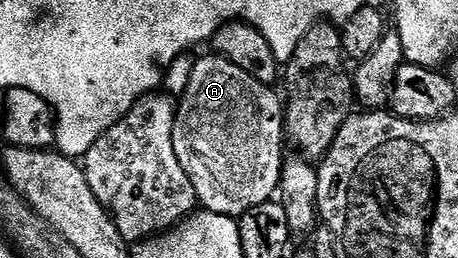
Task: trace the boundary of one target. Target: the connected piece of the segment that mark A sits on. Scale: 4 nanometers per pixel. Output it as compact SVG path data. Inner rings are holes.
M208 53L204 59L194 60L188 88L177 103L173 149L177 149L181 169L185 169L200 188L207 187L211 194L198 196L198 204L204 210L240 218L254 207L267 203L278 192L285 158L285 103L275 89L257 81L257 77L249 77L245 69L220 55Z

